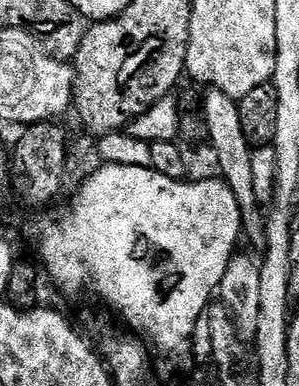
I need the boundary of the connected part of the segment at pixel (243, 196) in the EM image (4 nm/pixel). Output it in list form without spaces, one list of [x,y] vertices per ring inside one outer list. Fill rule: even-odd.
[[[215,89],[207,90],[207,95],[204,95],[204,102],[201,104],[200,110],[206,117],[206,124],[208,125],[208,133],[210,134],[208,143],[209,146],[214,146],[214,155],[218,158],[218,167],[221,178],[228,184],[234,193],[236,193],[236,199],[240,205],[240,211],[242,213],[242,225],[247,236],[258,235],[258,237],[265,236],[266,233],[266,215],[262,207],[258,204],[260,199],[260,193],[256,189],[254,184],[254,178],[252,177],[252,144],[246,140],[246,134],[244,133],[244,125],[240,125],[240,113],[238,112],[238,105],[236,100],[232,97],[228,97],[222,91]]]

